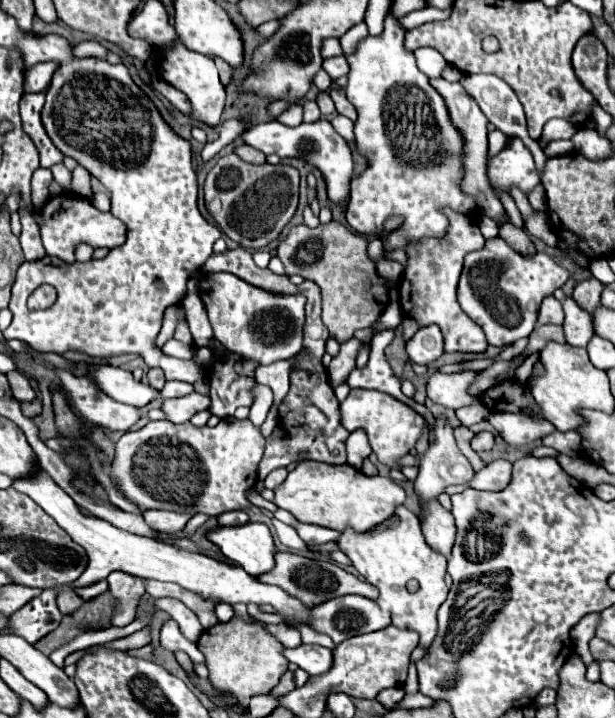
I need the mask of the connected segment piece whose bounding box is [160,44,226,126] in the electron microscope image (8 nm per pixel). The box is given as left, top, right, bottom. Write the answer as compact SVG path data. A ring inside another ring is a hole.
M176 44L160 62L160 72L162 72L160 76L166 82L170 82L172 86L176 86L178 90L182 90L188 96L188 100L192 104L192 118L196 118L204 124L210 124L210 126L220 122L226 94L224 94L224 86L222 86L220 78L218 78L218 70L214 66L214 60L210 56L190 52L182 44Z

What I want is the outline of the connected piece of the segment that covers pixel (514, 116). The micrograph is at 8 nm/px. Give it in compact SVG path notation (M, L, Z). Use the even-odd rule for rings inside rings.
M490 74L462 76L462 78L460 78L460 84L462 84L464 90L466 90L466 92L468 92L476 102L478 102L480 110L486 114L486 118L488 118L488 120L490 120L490 122L492 122L500 132L504 132L506 136L518 136L518 138L524 140L524 144L530 148L530 152L532 152L532 156L534 156L534 160L536 160L536 168L538 168L538 172L542 174L542 166L546 164L548 156L544 154L544 150L540 148L540 144L528 136L524 110L522 110L520 100L516 98L514 90L512 90L512 88L510 88L502 78L498 78L498 76L490 76Z

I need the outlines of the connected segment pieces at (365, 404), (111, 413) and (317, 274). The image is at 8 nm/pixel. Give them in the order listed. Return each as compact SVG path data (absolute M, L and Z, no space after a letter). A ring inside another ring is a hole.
M360 388L350 390L348 398L340 404L340 420L342 420L342 426L350 432L356 428L364 428L368 434L372 452L378 456L378 460L398 470L402 468L398 460L416 446L416 442L424 432L424 418L416 410L392 398L390 394L384 394L378 390L360 390Z
M58 370L58 378L62 380L62 386L72 396L72 402L82 414L84 420L102 424L102 428L108 430L130 430L148 410L162 408L162 398L146 404L144 408L136 408L130 404L122 404L100 392L88 378L76 378L74 374L66 370Z
M338 222L326 226L308 228L294 226L290 234L278 246L278 258L282 260L286 274L300 274L312 280L322 290L322 322L340 344L350 340L356 330L372 326L388 304L390 284L376 274L376 266L366 256L368 240L354 234Z

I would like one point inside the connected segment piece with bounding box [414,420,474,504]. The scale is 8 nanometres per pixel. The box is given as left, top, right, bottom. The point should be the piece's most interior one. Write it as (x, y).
(443, 464)

